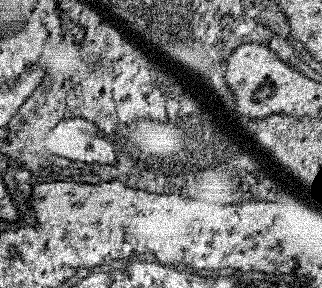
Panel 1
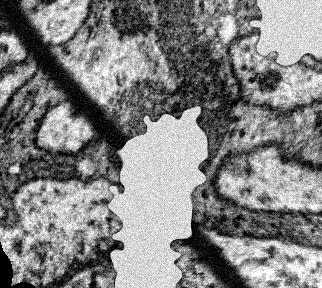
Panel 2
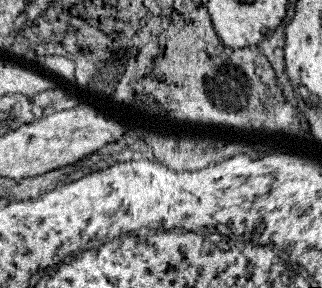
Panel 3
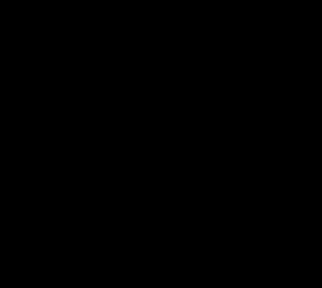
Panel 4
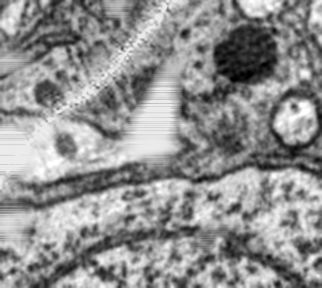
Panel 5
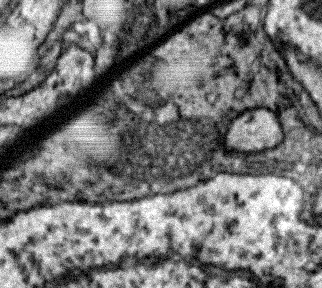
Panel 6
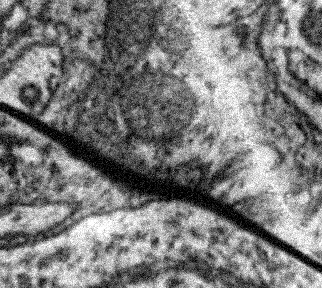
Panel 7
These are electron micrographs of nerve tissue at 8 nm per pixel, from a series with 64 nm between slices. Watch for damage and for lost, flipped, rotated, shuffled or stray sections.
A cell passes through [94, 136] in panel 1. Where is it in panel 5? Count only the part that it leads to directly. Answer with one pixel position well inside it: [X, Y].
[297, 125]

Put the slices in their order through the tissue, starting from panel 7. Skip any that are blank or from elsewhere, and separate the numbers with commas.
7, 1, 6, 2, 3, 5

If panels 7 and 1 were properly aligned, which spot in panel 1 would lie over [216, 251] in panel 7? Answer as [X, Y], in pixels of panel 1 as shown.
[131, 249]

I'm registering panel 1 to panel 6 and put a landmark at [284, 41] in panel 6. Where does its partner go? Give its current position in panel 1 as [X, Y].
[36, 56]

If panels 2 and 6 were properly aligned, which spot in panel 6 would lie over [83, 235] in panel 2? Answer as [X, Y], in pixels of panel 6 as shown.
[242, 234]

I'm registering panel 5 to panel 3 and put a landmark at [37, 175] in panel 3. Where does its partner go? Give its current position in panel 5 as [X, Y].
[44, 187]

